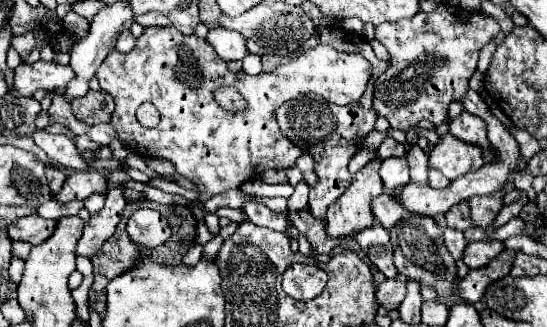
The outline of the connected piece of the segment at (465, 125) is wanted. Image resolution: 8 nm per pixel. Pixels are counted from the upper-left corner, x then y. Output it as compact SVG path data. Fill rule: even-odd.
M462 112L458 118L454 118L450 122L450 130L448 130L452 136L464 140L464 142L470 142L470 144L478 144L484 148L484 158L490 162L494 160L494 148L488 144L488 138L486 138L486 124L484 120L480 120L478 116L472 116L470 112Z

